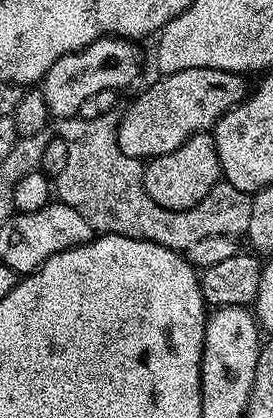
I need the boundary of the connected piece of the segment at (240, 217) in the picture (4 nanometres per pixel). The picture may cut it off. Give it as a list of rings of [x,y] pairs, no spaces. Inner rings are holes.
[[[111,113],[95,120],[74,116],[56,123],[56,137],[62,138],[69,149],[69,168],[63,175],[63,182],[77,193],[77,211],[87,224],[91,224],[94,232],[154,242],[178,252],[184,252],[188,246],[195,244],[195,240],[203,240],[203,236],[244,235],[251,220],[251,197],[227,181],[218,182],[211,192],[207,192],[204,200],[190,210],[168,210],[155,204],[145,191],[142,159],[127,156],[119,148],[118,121],[118,115]]]

